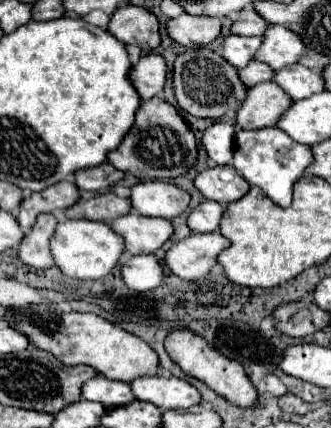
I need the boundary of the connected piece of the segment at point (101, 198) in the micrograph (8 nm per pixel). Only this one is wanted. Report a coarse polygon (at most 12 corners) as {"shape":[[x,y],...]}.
{"shape":[[99,192],[65,210],[67,218],[111,220],[131,210],[129,198]]}

